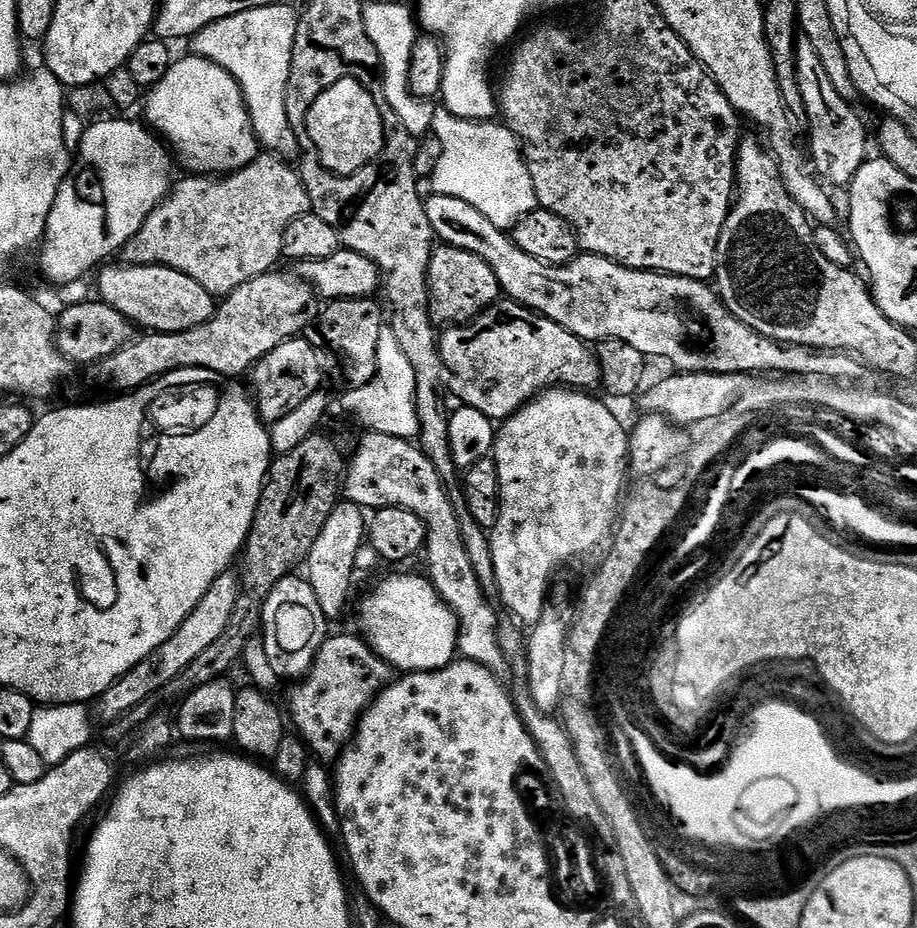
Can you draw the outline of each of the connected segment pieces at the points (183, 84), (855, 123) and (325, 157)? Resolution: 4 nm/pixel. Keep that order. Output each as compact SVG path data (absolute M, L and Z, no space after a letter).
M195 54L187 55L173 62L170 70L166 70L166 78L162 78L162 82L150 89L142 112L148 115L147 123L159 133L171 155L178 161L179 167L181 164L185 168L185 173L219 177L221 174L237 172L254 162L261 151L242 90L236 79L222 70L222 66Z
M803 35L796 42L796 65L798 86L802 90L804 116L806 121L808 120L807 147L810 149L811 167L815 175L829 185L851 185L854 174L858 174L869 155L868 132L864 129L863 122L856 117L856 112L852 109L855 107L846 98L842 98L838 90L834 90L822 62L818 62L818 54L814 54L814 46L810 46L810 38Z
M340 79L327 87L311 104L307 112L307 141L312 142L314 154L319 158L324 169L330 170L335 176L349 176L366 166L384 148L384 118L380 112L379 101L372 96L367 85L356 79Z

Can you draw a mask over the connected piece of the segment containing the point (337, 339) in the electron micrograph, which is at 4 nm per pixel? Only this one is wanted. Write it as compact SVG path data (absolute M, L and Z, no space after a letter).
M375 299L334 300L323 309L318 318L320 336L324 339L323 347L333 352L340 359L340 372L344 375L345 385L360 388L370 382L376 373L378 358L378 334L385 327L386 316L380 313Z

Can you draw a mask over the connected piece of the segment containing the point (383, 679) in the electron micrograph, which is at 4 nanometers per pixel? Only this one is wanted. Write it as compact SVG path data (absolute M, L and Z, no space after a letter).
M329 635L328 639L322 642L316 661L312 663L312 669L293 687L296 689L288 696L287 711L290 713L291 723L292 720L296 723L295 731L307 745L307 751L313 757L321 756L321 758L316 757L321 761L339 760L340 753L351 744L352 737L356 734L356 726L360 723L360 717L364 715L364 711L372 705L376 695L394 679L394 669L368 645L367 640L359 635L356 636Z

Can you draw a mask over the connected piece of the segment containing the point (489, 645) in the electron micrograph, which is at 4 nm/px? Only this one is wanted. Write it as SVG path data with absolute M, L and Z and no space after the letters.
M365 431L364 441L356 448L356 457L349 459L346 464L346 475L342 480L342 496L349 504L357 504L365 510L377 508L405 508L418 518L428 528L428 539L426 541L426 557L428 556L427 579L431 580L436 587L440 599L446 602L446 606L456 615L459 636L456 639L456 647L463 659L488 669L493 674L505 671L506 661L502 654L502 646L498 642L496 629L498 619L492 610L489 597L484 595L478 576L474 574L474 566L470 566L470 554L466 554L466 546L462 542L462 530L458 526L458 518L454 514L454 506L448 497L438 470L434 470L434 462L426 458L426 454L415 443L402 438L390 438L390 434L378 434L377 432Z

